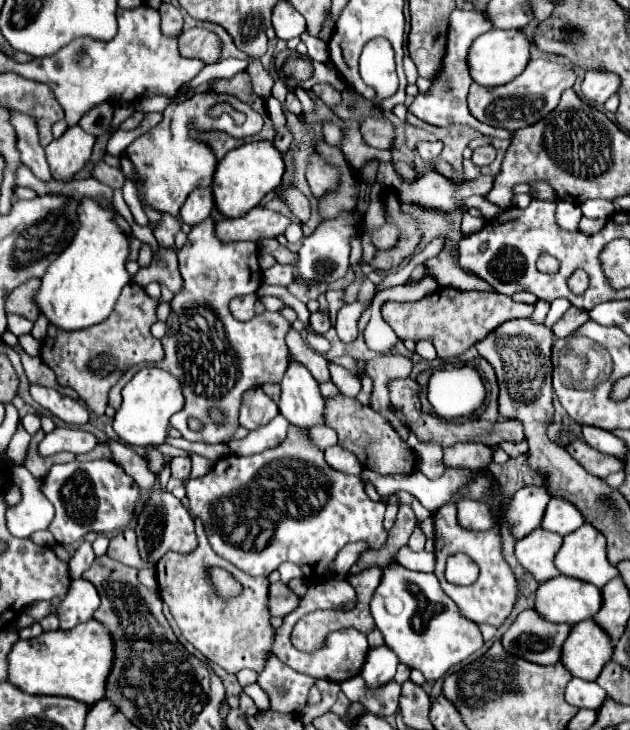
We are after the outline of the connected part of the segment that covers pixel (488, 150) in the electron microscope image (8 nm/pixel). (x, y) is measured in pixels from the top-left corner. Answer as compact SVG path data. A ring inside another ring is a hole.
M486 145L486 147L478 147L472 152L471 160L479 167L489 165L496 158L496 149L492 145Z

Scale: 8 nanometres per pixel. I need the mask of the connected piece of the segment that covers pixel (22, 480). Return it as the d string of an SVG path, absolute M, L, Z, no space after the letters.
M16 467L12 481L20 487L22 499L18 505L8 507L6 527L14 537L30 537L34 531L48 529L54 517L54 505L42 493L42 479L28 473L26 467Z

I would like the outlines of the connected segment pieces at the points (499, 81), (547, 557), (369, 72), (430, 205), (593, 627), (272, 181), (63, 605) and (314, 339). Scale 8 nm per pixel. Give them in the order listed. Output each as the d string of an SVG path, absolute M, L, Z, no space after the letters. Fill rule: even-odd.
M492 29L484 35L480 35L468 53L468 71L474 83L482 85L482 87L498 87L498 85L506 85L508 81L512 81L514 77L518 77L524 67L530 61L530 41L520 33L520 31L500 31L500 29Z
M536 529L516 543L516 559L538 583L548 581L558 575L558 569L552 565L552 557L556 555L560 541L560 535Z
M378 37L366 43L360 55L360 77L366 85L372 85L376 89L376 99L372 101L375 105L397 91L398 77L394 69L394 51L388 39Z
M428 173L412 185L400 185L400 203L418 205L422 209L446 215L452 215L456 211L464 215L464 199L468 199L470 195L488 195L488 189L492 189L492 177L478 177L472 181L454 183L440 173Z
M594 619L572 625L568 639L562 645L560 663L572 677L594 681L600 669L612 655L610 637L594 623Z
M252 141L242 147L236 147L222 161L218 161L212 181L214 207L228 219L242 217L250 209L254 209L266 193L274 191L280 185L282 175L284 175L284 161L282 153L274 147L274 143Z
M74 579L68 595L56 607L60 615L60 629L72 629L88 619L92 619L94 611L100 607L98 589L88 579Z
M310 332L307 337L309 346L320 354L327 353L330 349L330 343L321 335Z

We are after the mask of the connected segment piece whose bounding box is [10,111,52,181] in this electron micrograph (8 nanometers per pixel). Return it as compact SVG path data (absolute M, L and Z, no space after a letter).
M10 111L10 123L16 131L16 145L20 151L20 159L22 163L42 181L52 179L49 165L45 157L45 151L40 145L38 139L38 127L36 127L36 119L20 113L20 111Z

